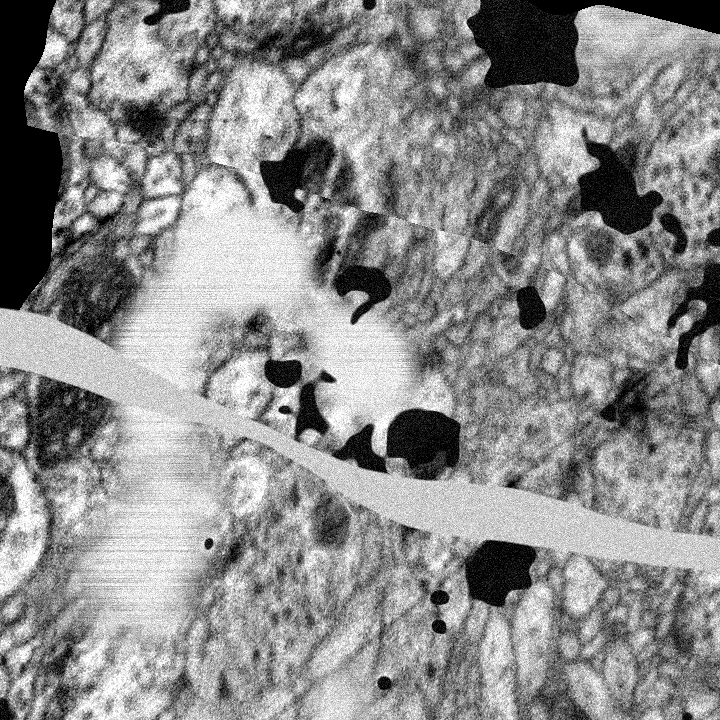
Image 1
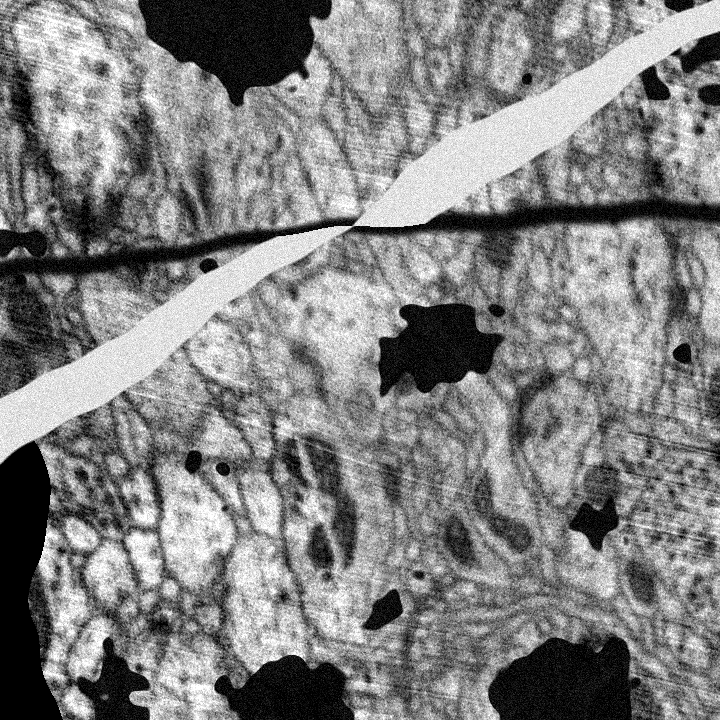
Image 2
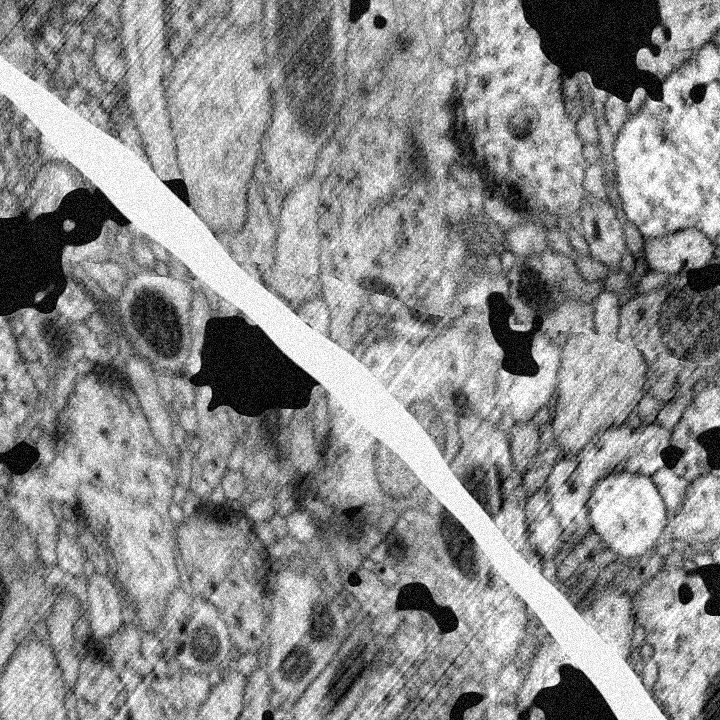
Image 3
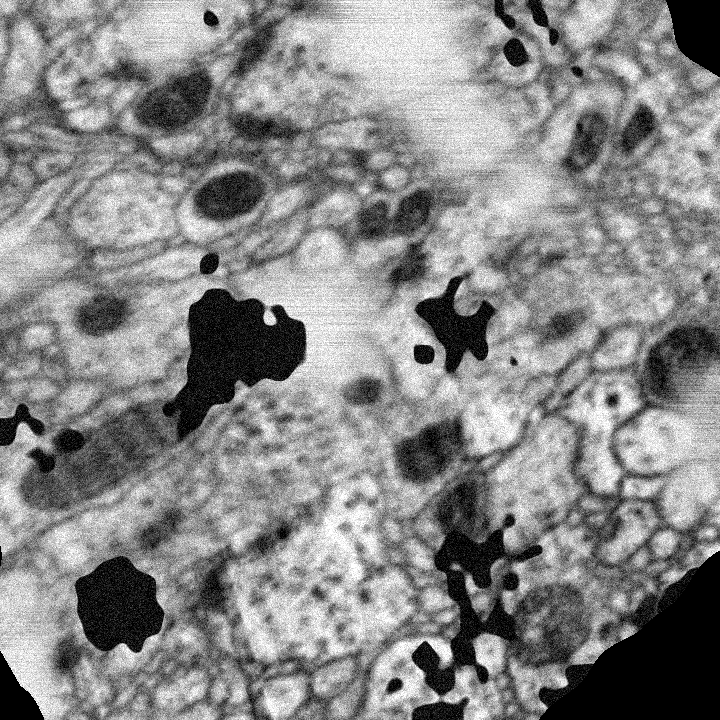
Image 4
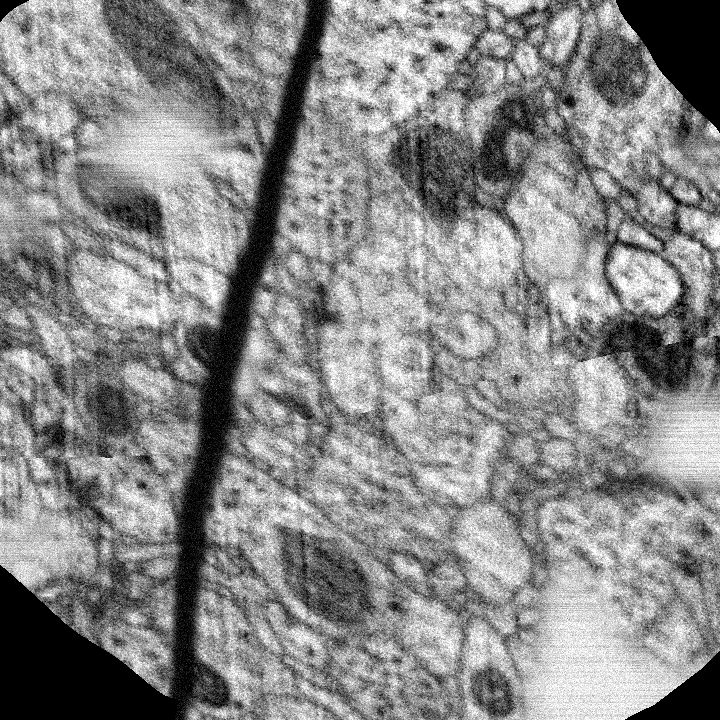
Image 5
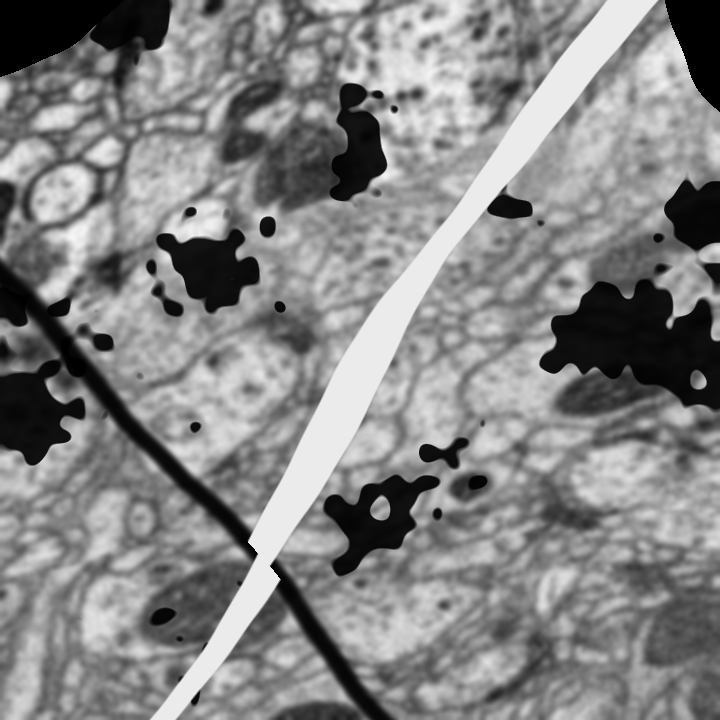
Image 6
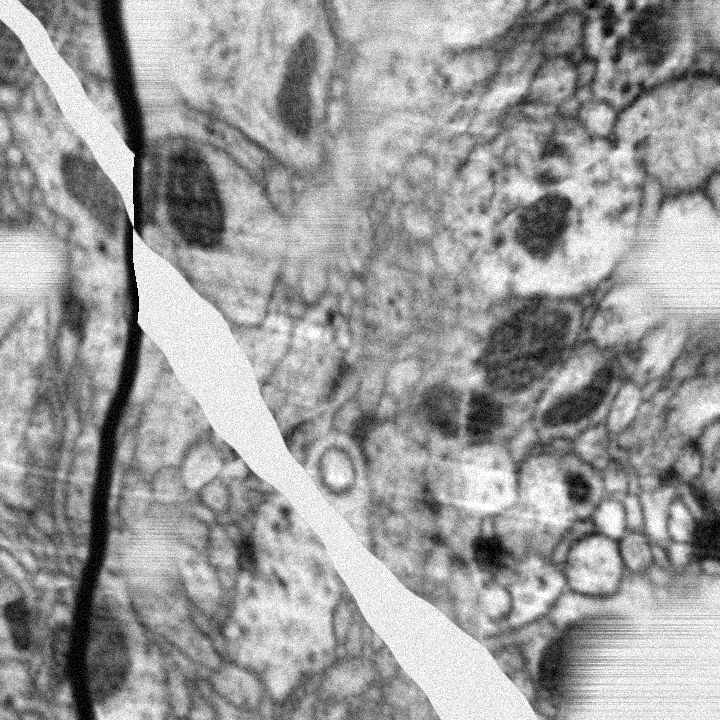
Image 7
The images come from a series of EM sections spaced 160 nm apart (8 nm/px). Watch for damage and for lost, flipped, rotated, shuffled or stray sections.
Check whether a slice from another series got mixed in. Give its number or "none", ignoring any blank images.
none

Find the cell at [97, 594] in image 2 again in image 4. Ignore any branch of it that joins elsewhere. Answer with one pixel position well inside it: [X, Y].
[691, 490]

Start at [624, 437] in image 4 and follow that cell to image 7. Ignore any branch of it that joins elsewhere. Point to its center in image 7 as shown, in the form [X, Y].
[595, 568]

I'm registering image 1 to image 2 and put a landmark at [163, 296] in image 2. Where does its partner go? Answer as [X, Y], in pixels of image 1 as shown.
[220, 393]

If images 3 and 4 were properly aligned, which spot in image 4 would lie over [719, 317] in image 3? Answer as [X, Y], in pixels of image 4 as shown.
[559, 657]

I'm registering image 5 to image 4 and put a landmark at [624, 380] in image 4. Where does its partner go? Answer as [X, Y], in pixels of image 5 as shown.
[585, 314]

